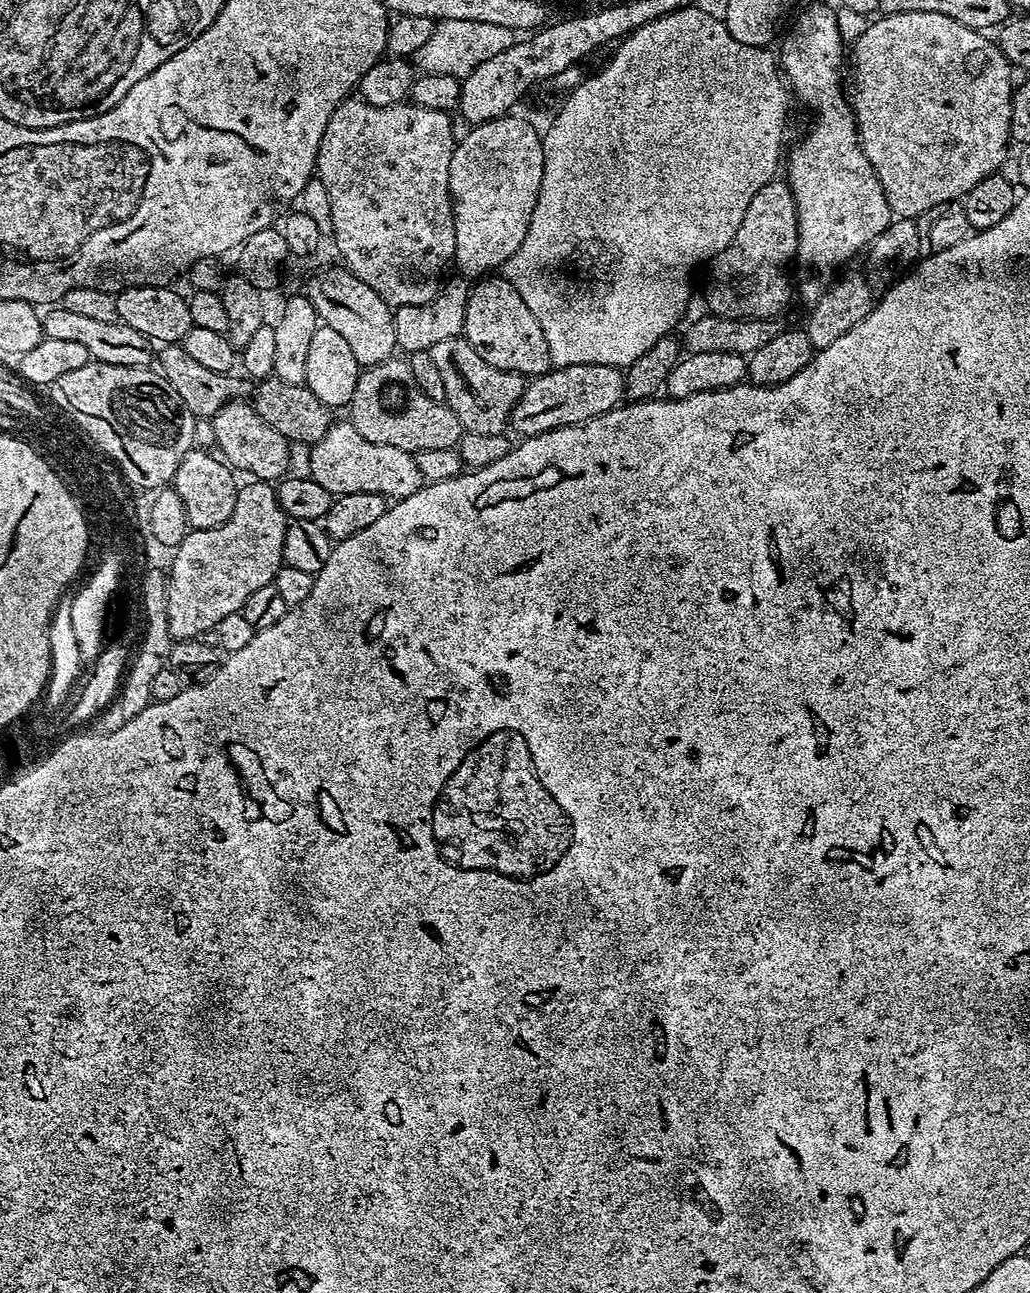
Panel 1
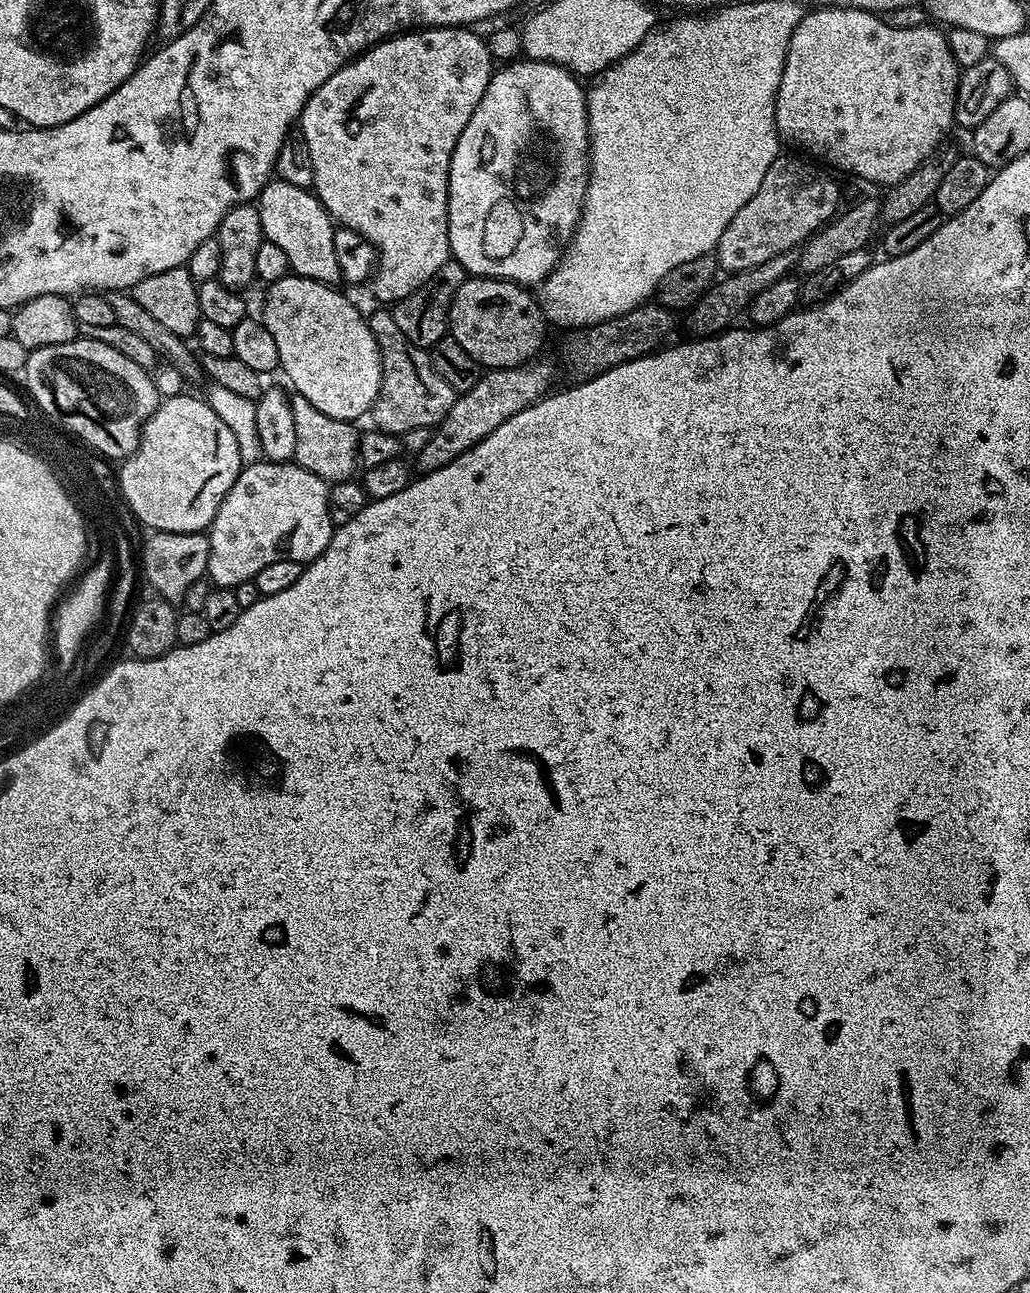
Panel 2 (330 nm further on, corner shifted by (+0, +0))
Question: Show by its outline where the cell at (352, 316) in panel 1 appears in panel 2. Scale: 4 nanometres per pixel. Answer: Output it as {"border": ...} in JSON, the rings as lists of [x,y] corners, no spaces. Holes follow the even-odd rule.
{"border":[[[272,178],[260,191],[258,207],[264,239],[274,242],[274,246],[285,252],[288,267],[295,275],[325,282],[341,279],[338,258],[334,258],[334,221],[322,206],[315,191]]]}

